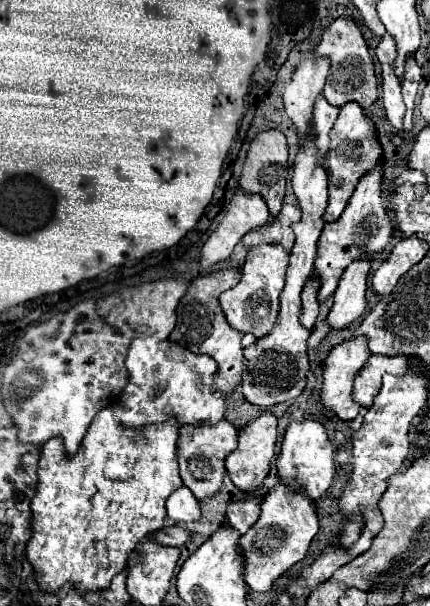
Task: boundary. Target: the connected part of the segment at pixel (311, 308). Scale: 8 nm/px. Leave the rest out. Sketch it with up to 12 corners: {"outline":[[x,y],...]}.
{"outline":[[315,273],[303,285],[301,325],[313,329],[319,315],[319,279]]}

